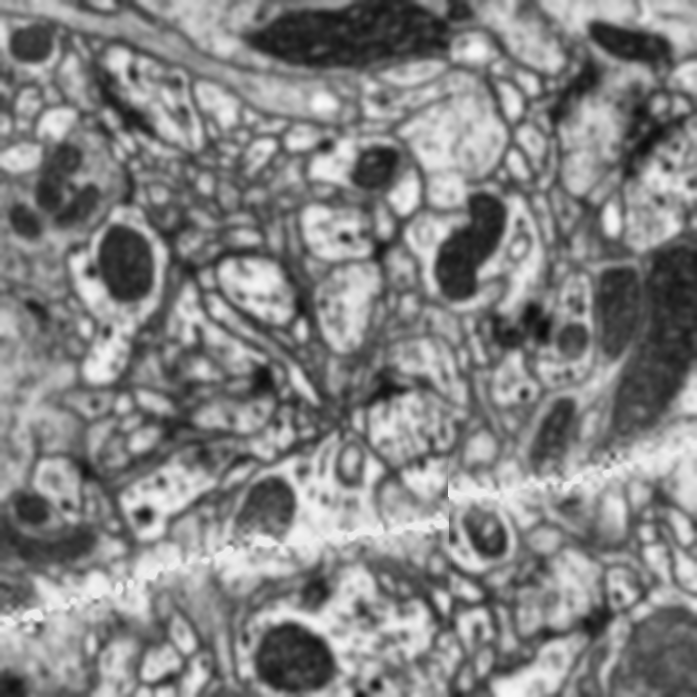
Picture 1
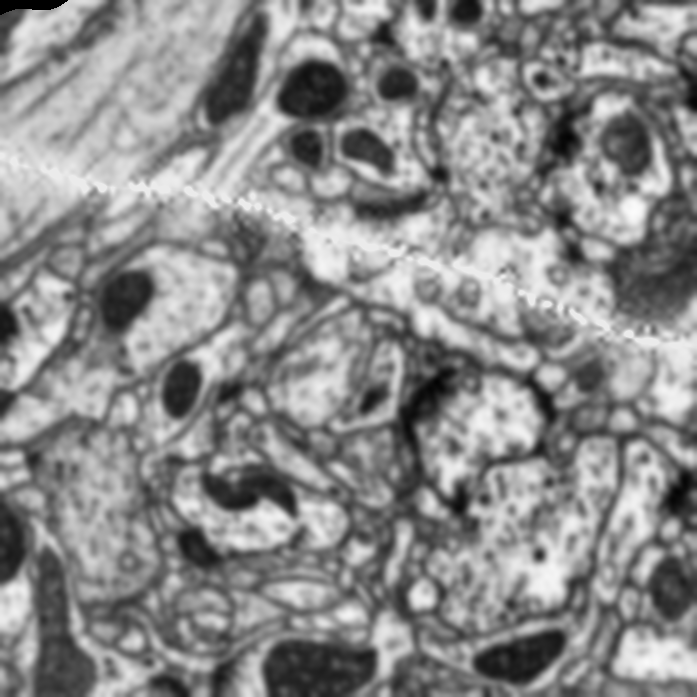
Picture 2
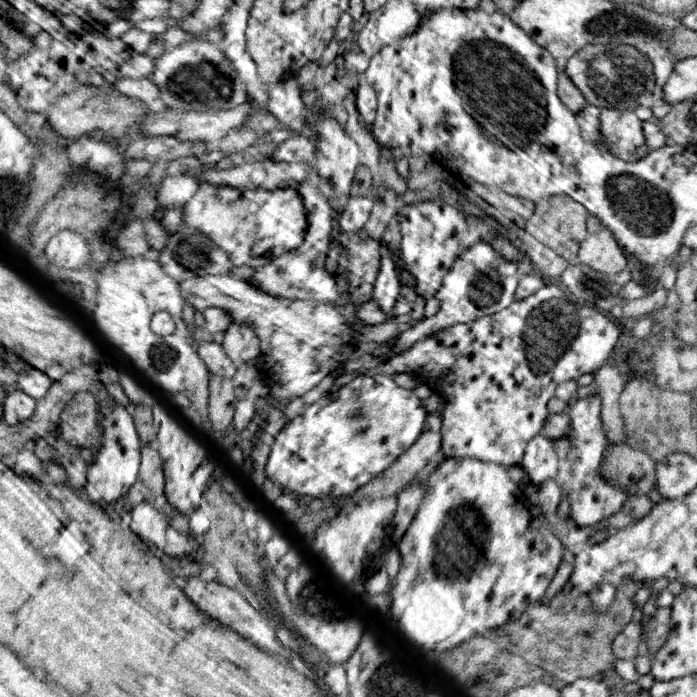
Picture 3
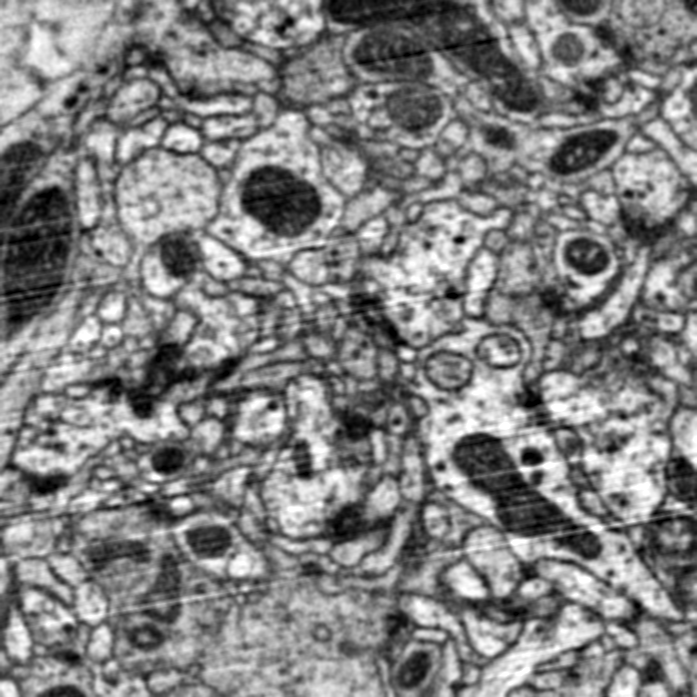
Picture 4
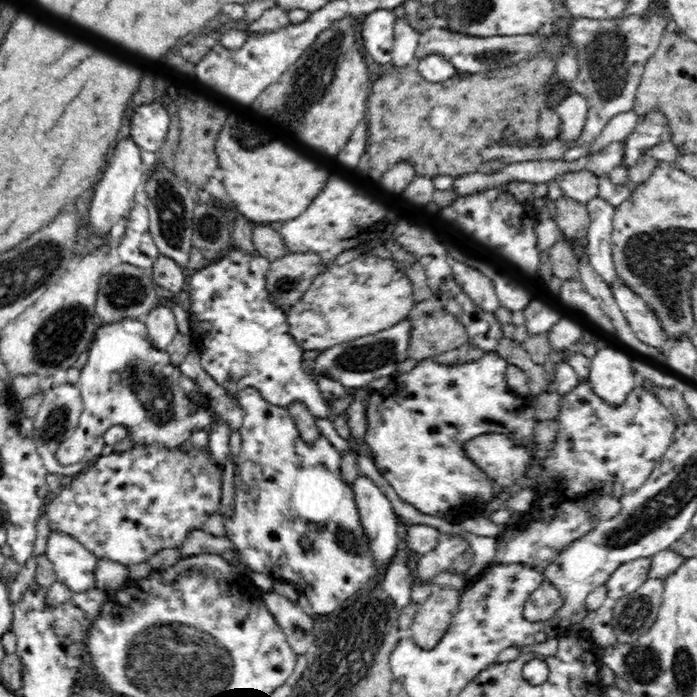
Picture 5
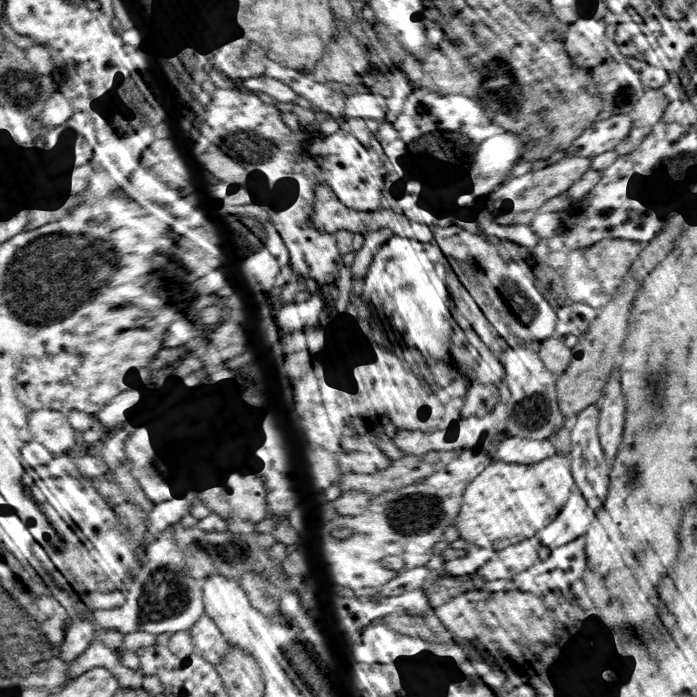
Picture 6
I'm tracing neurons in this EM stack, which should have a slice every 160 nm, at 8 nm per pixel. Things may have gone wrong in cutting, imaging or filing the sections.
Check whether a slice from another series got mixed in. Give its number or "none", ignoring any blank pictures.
none

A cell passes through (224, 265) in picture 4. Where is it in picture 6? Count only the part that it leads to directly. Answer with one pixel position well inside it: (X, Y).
(513, 449)

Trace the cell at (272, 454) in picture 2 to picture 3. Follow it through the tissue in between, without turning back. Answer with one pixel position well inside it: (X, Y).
(241, 343)

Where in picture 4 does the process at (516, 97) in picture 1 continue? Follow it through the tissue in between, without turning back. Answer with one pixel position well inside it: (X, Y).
(180, 138)

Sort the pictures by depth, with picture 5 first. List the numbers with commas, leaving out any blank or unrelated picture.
5, 2, 3, 6, 1, 4

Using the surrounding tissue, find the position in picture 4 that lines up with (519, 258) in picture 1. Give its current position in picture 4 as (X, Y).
(317, 156)

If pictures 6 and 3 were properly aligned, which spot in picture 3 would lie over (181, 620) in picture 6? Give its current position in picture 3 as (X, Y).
(160, 76)

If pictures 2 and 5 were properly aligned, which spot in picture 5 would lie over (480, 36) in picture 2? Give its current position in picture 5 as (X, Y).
(21, 523)

